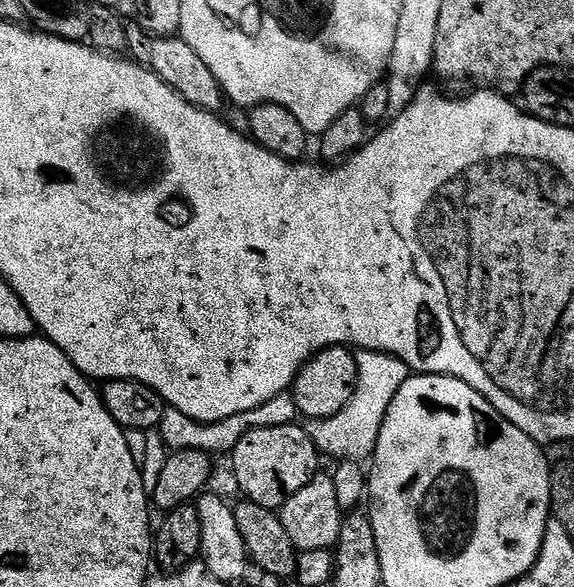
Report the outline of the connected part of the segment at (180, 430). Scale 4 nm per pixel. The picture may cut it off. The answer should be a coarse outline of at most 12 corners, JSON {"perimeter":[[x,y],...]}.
{"perimeter":[[286,392],[227,416],[200,422],[166,408],[156,433],[166,451],[232,455],[255,428],[294,425]]}

